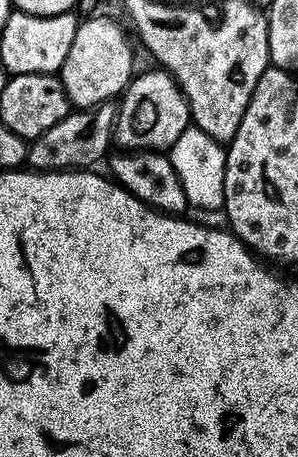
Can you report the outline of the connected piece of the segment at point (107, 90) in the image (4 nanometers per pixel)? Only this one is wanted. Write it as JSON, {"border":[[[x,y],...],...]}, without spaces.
{"border":[[[88,16],[77,25],[74,44],[66,52],[58,77],[71,105],[76,108],[96,107],[102,102],[123,94],[124,87],[132,81],[132,46],[124,30],[112,18]]]}

